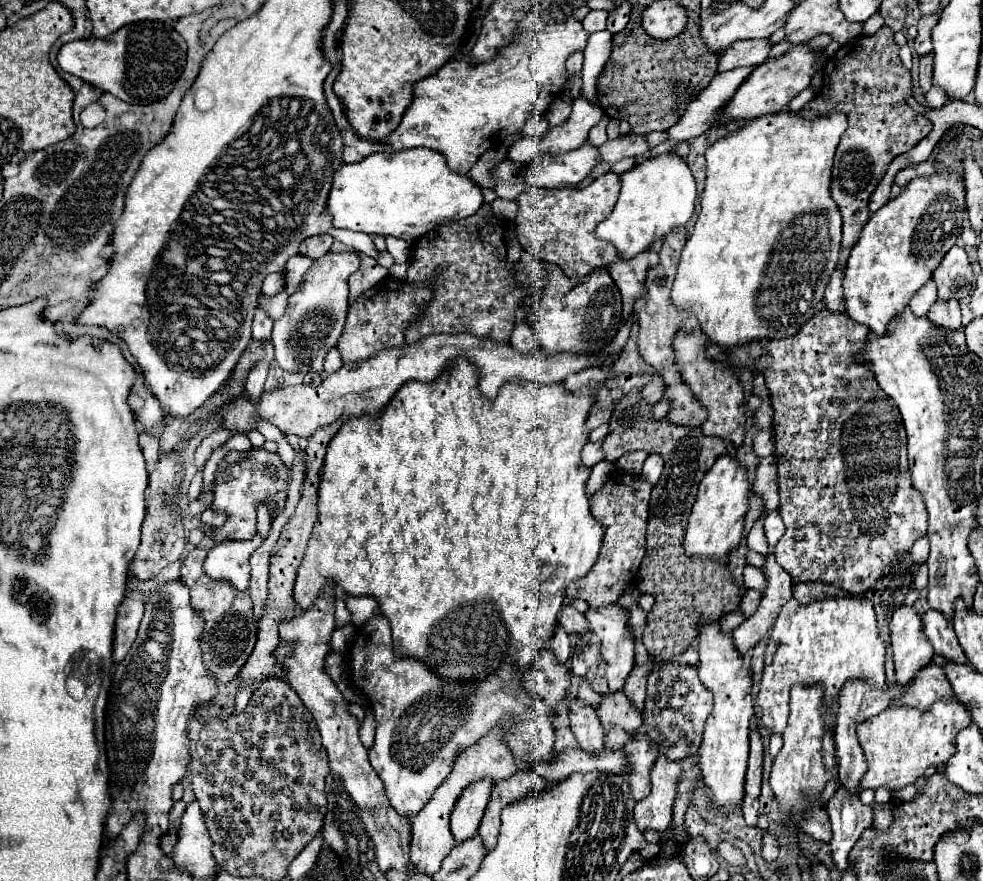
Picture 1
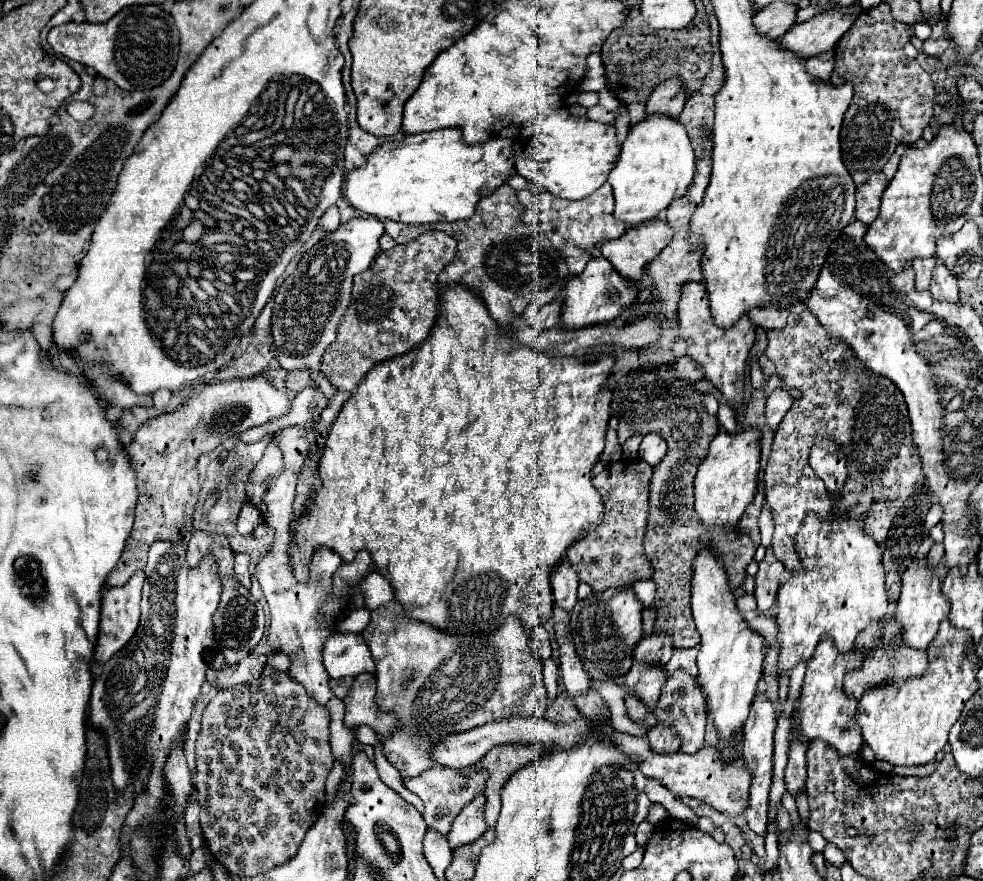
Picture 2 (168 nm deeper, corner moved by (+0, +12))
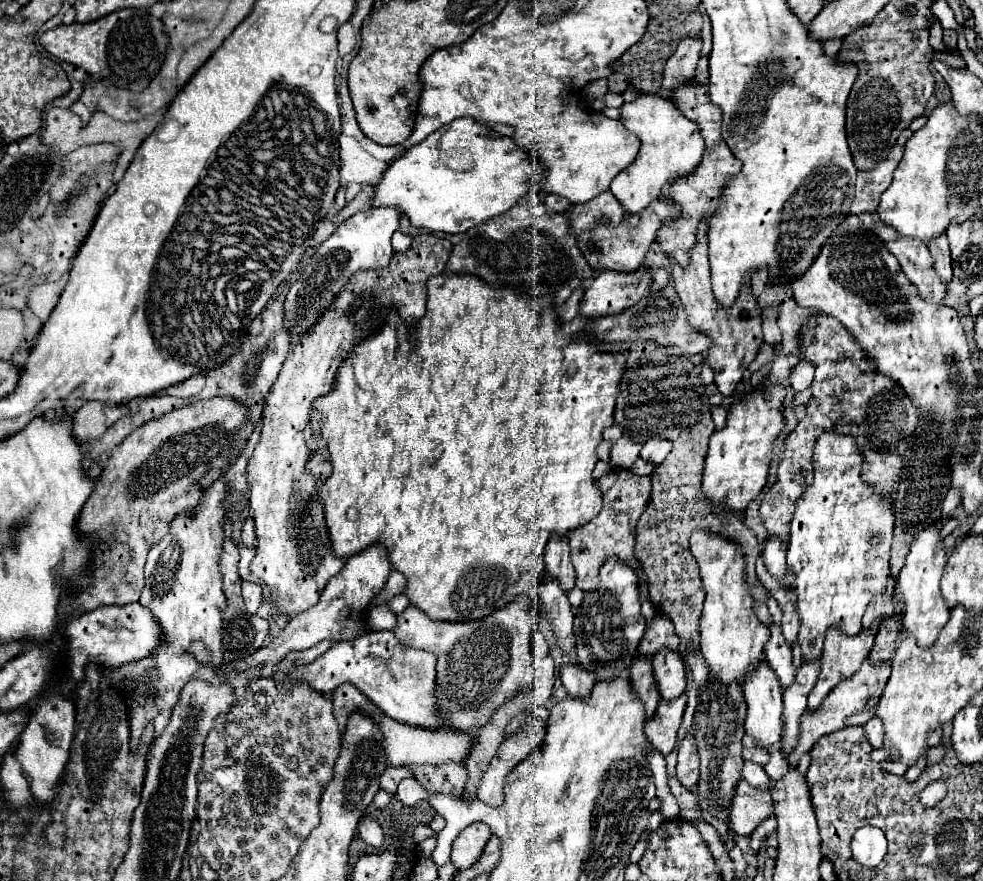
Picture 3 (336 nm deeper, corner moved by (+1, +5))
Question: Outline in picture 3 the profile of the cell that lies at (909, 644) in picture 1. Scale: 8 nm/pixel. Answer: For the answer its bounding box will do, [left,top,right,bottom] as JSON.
[896,525,950,647]

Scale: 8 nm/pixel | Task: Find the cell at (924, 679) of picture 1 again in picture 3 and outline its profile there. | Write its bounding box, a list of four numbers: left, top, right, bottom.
[786,659,890,767]

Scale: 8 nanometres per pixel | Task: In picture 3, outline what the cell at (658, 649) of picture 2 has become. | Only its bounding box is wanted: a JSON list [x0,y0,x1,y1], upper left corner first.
[638,613,680,657]

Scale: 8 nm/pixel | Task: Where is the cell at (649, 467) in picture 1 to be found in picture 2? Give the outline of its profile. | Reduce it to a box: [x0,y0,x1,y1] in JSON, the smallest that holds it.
[639,434,667,466]

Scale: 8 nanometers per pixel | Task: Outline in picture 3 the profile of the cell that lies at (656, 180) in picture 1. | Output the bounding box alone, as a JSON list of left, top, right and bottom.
[612,95,704,213]

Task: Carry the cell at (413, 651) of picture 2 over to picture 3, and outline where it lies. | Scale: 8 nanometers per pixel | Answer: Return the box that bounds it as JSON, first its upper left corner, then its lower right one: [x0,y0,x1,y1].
[394,595,538,731]

